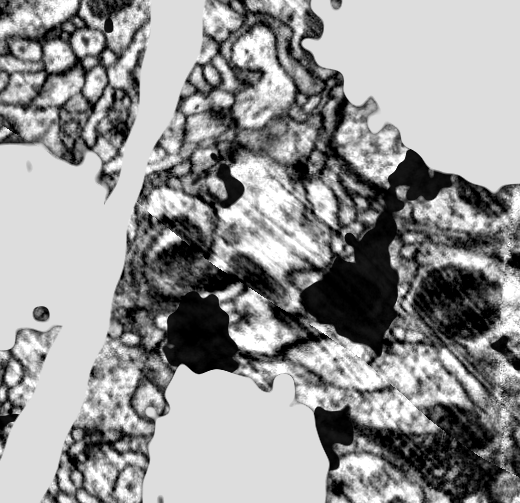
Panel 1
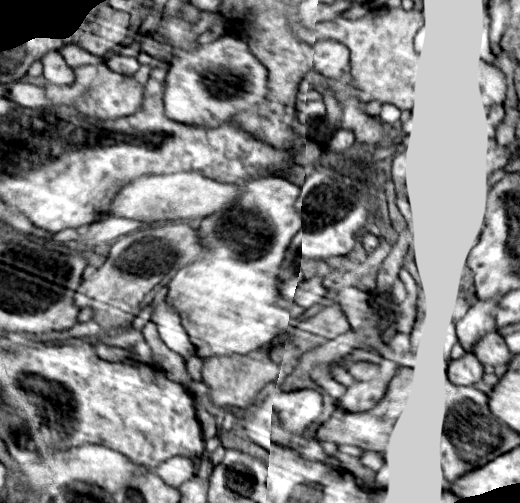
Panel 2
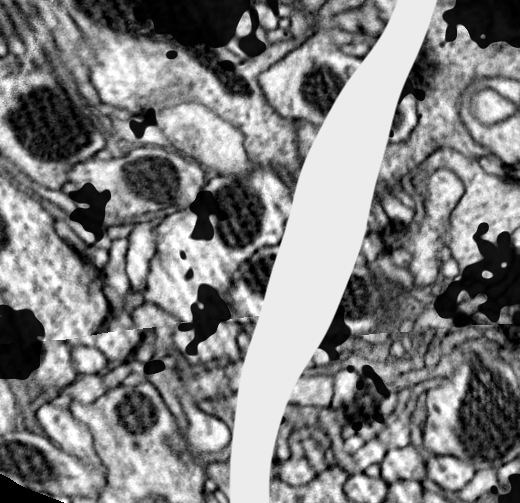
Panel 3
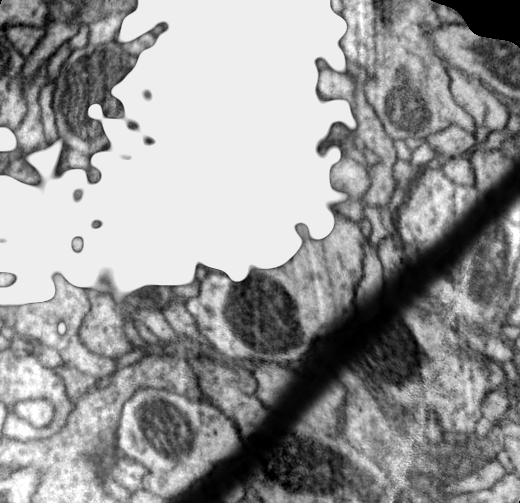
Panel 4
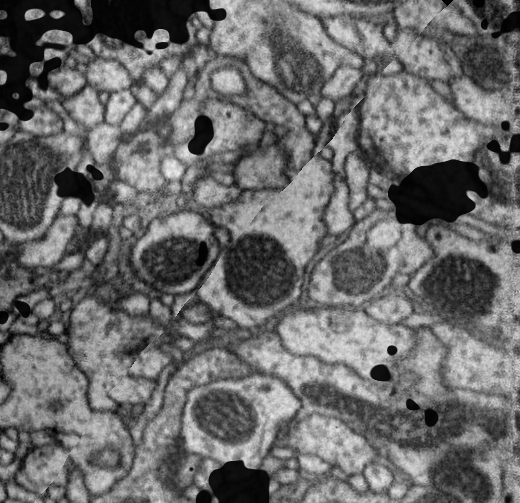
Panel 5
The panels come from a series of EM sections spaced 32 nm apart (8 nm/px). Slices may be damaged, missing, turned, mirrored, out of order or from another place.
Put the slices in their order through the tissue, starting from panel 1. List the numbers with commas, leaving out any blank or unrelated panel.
1, 2, 3, 4, 5

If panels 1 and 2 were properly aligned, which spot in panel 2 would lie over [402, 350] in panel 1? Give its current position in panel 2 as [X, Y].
[79, 219]

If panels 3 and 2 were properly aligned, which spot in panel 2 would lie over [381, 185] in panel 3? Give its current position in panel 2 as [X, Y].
[279, 145]

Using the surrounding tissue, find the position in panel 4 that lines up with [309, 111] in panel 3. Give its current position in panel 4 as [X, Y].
[179, 408]

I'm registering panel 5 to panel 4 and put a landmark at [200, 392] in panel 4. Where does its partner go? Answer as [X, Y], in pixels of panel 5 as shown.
[240, 369]

